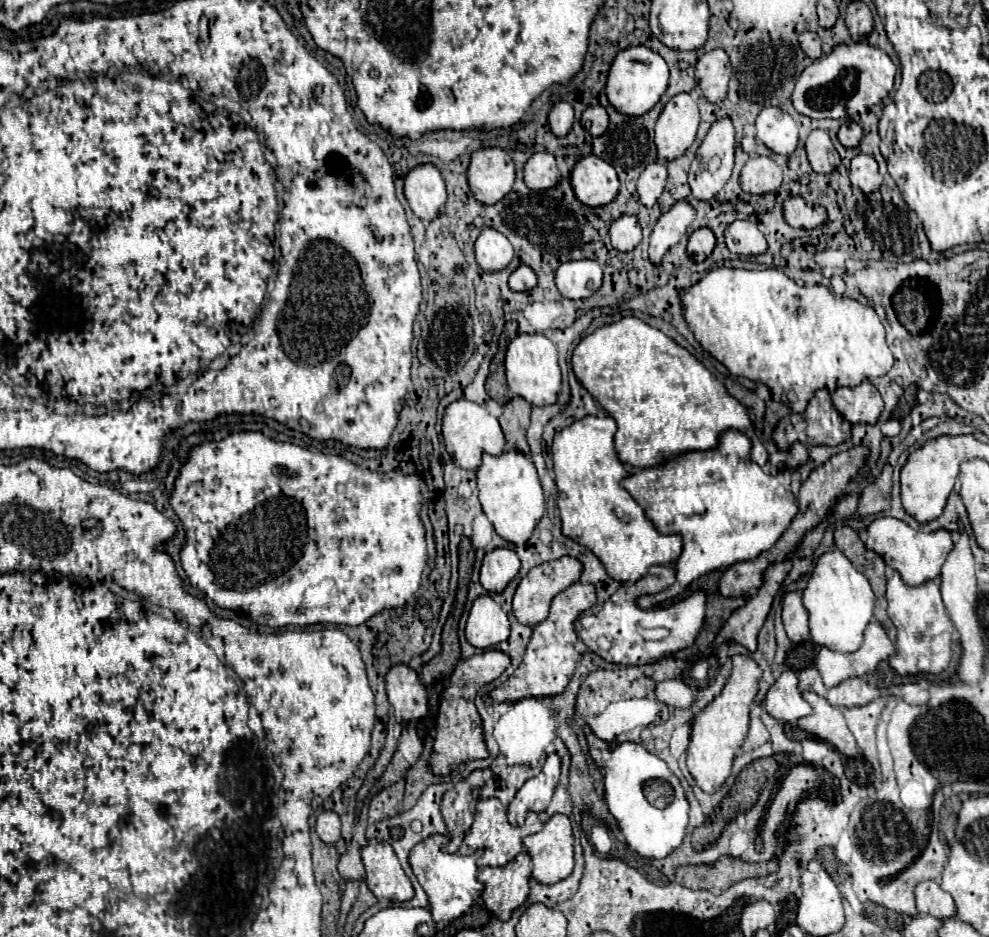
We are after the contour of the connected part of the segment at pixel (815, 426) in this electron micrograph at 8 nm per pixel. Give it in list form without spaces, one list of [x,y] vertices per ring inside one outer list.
[[[820,389],[814,393],[814,397],[808,403],[808,409],[804,413],[792,413],[790,417],[784,417],[778,421],[778,425],[772,431],[772,441],[778,449],[786,451],[794,441],[800,441],[804,445],[828,445],[837,446],[849,439],[852,425],[836,411],[828,389]]]

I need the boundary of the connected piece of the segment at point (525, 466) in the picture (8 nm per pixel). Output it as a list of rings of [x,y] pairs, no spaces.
[[[516,449],[504,451],[498,457],[482,455],[482,463],[476,475],[478,475],[482,509],[486,517],[492,521],[496,533],[512,545],[526,543],[546,511],[544,493],[542,493],[540,479],[532,459],[528,459],[522,451],[516,451]]]

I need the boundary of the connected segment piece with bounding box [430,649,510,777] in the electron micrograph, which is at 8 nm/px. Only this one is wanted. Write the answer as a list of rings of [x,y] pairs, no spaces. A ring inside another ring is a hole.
[[[490,649],[490,651],[480,651],[480,653],[472,655],[470,659],[462,661],[454,669],[454,673],[450,677],[450,685],[444,691],[442,701],[440,701],[434,749],[430,755],[430,771],[436,777],[450,775],[450,771],[456,769],[460,763],[488,757],[488,749],[486,749],[484,737],[482,737],[482,719],[474,707],[474,697],[482,685],[492,683],[508,665],[510,665],[508,655],[504,655],[502,651]]]

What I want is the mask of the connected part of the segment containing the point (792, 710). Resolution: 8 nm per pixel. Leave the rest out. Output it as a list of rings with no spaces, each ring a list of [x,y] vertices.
[[[792,669],[782,671],[782,675],[776,679],[776,683],[768,689],[764,699],[764,709],[780,721],[792,723],[800,717],[806,717],[812,713],[810,703],[802,697],[798,689],[798,679]]]

